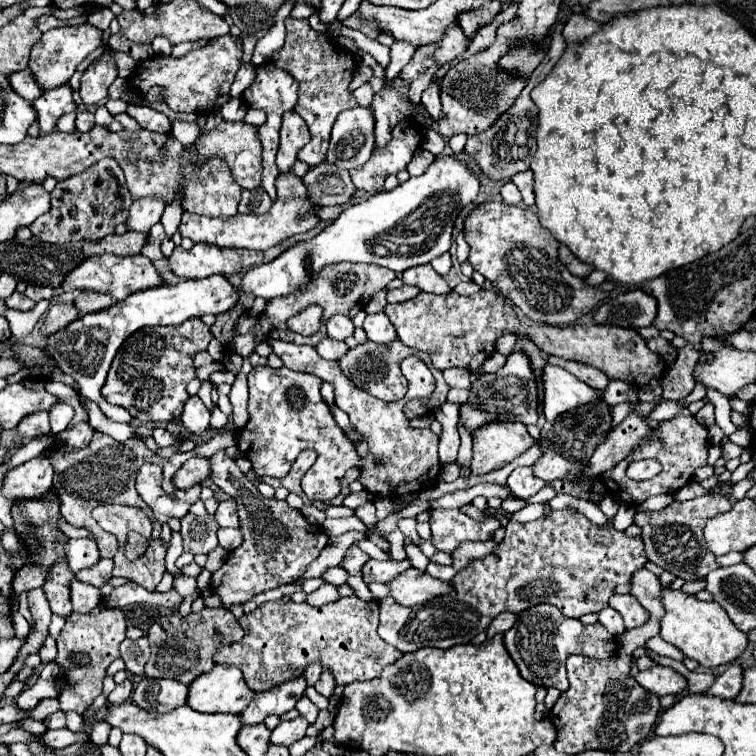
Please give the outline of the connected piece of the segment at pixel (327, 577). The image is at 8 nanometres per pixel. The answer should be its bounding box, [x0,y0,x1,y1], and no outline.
[321,567,347,585]

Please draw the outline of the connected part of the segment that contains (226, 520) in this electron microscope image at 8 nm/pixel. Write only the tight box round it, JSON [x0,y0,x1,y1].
[215,499,235,527]

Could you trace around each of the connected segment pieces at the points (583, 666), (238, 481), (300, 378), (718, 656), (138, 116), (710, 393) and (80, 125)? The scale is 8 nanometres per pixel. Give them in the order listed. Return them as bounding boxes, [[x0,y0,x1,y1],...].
[[549,653,661,755],[209,449,329,605],[237,367,365,501],[659,587,747,667],[127,105,171,133],[706,389,737,436],[77,109,95,133]]

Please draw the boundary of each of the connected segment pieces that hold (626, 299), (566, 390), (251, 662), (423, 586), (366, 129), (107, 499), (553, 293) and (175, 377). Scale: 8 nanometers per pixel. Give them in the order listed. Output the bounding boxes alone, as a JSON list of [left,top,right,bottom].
[[595,289,657,327],[543,363,601,421],[213,597,401,691],[385,567,451,607],[327,107,375,169],[51,431,197,559],[465,203,607,327],[101,319,211,423]]

